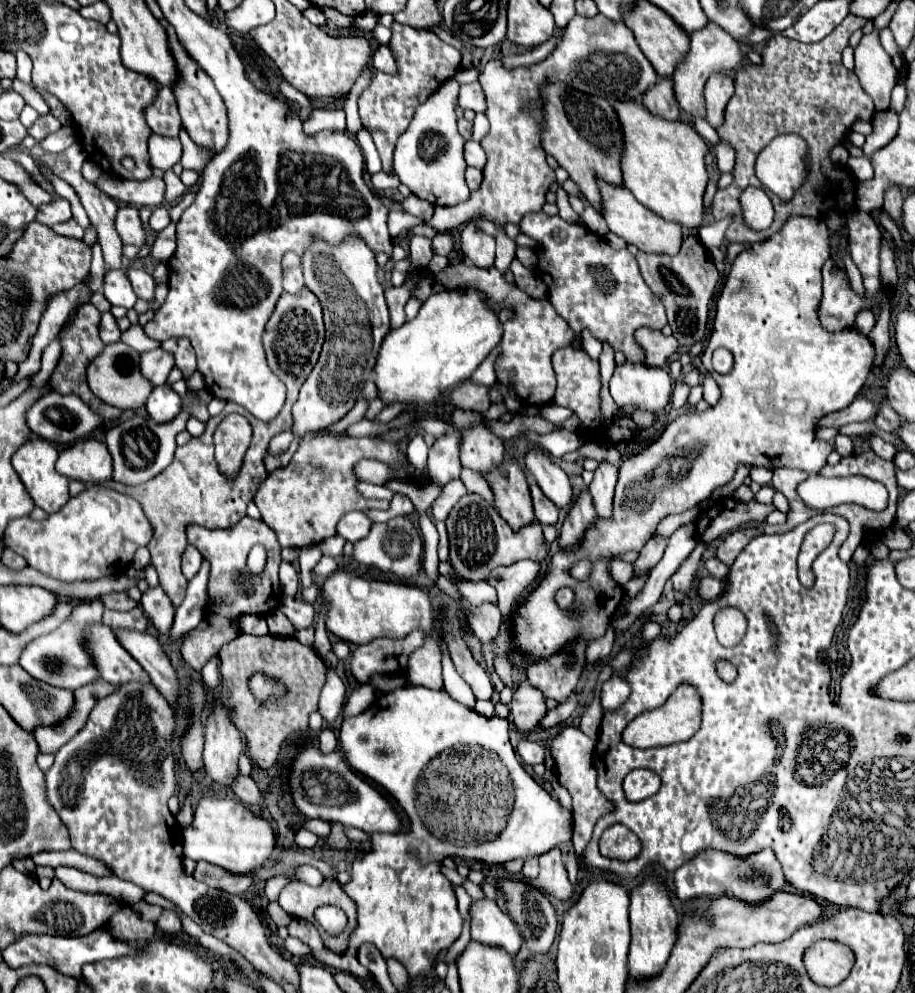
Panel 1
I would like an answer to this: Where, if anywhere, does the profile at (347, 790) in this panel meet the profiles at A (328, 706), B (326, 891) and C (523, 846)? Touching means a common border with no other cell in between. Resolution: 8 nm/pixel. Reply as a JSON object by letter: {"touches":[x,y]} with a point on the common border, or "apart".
{"A":"apart","B":"apart","C":{"touches":[351,768]}}

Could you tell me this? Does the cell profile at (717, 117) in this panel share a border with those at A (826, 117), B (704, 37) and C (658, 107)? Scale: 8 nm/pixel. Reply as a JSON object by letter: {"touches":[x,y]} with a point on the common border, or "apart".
{"A":{"touches":[727,103]},"B":{"touches":[703,88]},"C":"apart"}

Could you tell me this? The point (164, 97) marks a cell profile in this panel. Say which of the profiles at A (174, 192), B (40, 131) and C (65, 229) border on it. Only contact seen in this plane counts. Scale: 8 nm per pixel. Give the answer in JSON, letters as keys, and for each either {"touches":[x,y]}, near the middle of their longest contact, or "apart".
{"A":"apart","B":"apart","C":"apart"}

